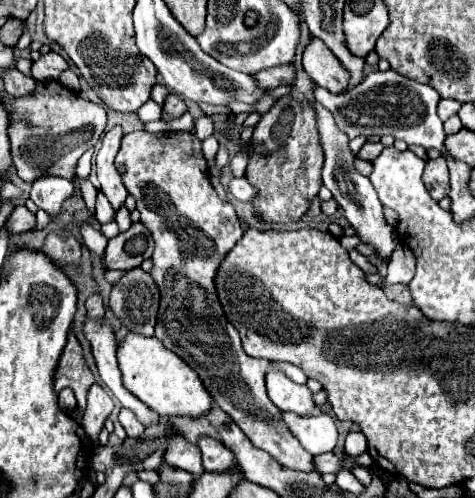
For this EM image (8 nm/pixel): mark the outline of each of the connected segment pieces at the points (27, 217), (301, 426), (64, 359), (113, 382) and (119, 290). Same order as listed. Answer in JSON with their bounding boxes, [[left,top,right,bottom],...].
[[6,207,36,235],[282,413,338,455],[54,333,94,413],[82,315,160,425],[110,267,158,337]]

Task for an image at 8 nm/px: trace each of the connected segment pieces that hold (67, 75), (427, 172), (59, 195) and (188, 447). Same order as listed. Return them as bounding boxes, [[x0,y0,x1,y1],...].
[[59,69,80,92],[422,157,450,201],[30,177,74,219],[166,435,204,475]]

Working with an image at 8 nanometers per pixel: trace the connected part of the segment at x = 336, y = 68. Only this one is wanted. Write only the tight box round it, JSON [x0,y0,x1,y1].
[302,39,348,93]

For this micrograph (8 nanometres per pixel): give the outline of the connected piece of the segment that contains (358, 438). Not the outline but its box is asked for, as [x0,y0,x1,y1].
[344,432,367,456]

